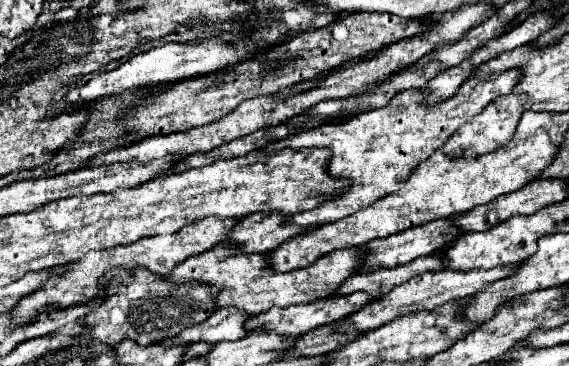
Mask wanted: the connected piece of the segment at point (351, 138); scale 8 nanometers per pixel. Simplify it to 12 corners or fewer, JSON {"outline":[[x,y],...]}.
{"outline":[[472,77],[434,107],[422,89],[268,151],[328,147],[350,189],[288,219],[334,223],[396,193],[466,121],[520,81]]}

